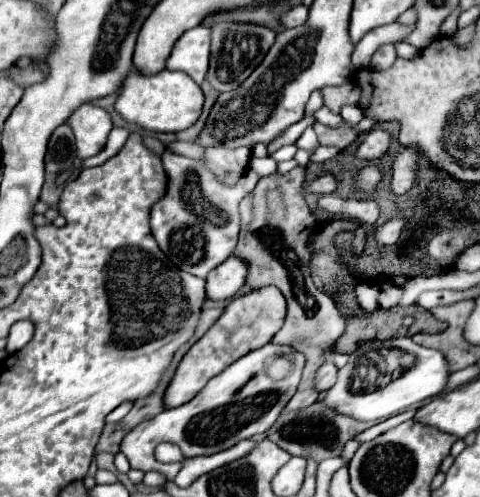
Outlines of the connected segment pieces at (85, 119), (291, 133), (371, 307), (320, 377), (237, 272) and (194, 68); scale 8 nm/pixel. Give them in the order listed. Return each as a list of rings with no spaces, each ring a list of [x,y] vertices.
[[[83,103],[81,107],[77,107],[77,111],[73,111],[73,115],[65,123],[69,123],[75,133],[79,159],[97,155],[105,147],[107,135],[113,129],[109,113],[91,103]]]
[[[303,117],[299,123],[291,125],[291,127],[285,131],[285,135],[283,135],[277,143],[273,143],[273,145],[269,145],[269,147],[267,147],[267,149],[269,149],[269,155],[271,155],[273,151],[277,151],[279,147],[283,147],[283,145],[295,143],[295,141],[301,137],[301,133],[303,133],[309,125],[313,125],[313,123],[315,123],[315,119],[313,119],[313,117]]]
[[[359,283],[355,289],[355,295],[359,303],[359,307],[363,311],[377,311],[379,305],[379,285],[367,285],[367,283]]]
[[[325,363],[317,369],[317,375],[313,379],[313,387],[317,387],[317,391],[327,391],[333,383],[337,381],[337,367],[333,363]]]
[[[229,257],[225,263],[215,267],[207,275],[205,295],[209,301],[227,301],[231,299],[245,283],[247,265],[237,257]]]
[[[197,25],[185,31],[173,45],[165,67],[185,71],[197,85],[205,79],[209,65],[209,29]]]

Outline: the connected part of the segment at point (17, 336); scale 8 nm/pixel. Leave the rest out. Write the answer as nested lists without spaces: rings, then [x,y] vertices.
[[[17,321],[7,337],[7,349],[9,353],[19,351],[21,347],[25,347],[33,337],[33,323],[31,321]]]

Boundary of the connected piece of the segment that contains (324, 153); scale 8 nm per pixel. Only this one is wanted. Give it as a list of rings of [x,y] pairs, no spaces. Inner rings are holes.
[[[319,146],[317,151],[315,151],[311,157],[309,163],[322,163],[325,162],[326,160],[332,159],[335,157],[340,152],[339,149],[335,147],[324,147],[324,146]]]

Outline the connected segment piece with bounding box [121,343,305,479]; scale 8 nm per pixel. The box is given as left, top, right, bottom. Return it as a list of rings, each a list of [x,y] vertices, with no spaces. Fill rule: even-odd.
[[[267,343],[235,363],[229,369],[223,369],[215,375],[189,403],[179,405],[175,409],[165,409],[153,419],[147,419],[135,425],[121,441],[121,453],[129,459],[131,469],[141,471],[157,471],[167,479],[175,479],[181,465],[179,463],[159,463],[153,455],[155,447],[163,441],[179,445],[185,457],[197,455],[213,455],[223,449],[237,445],[241,439],[251,439],[257,433],[269,431],[269,427],[277,421],[279,413],[293,397],[303,369],[305,357],[297,353],[289,345]],[[277,367],[283,367],[283,375],[279,377]],[[275,373],[275,377],[271,377]]]

